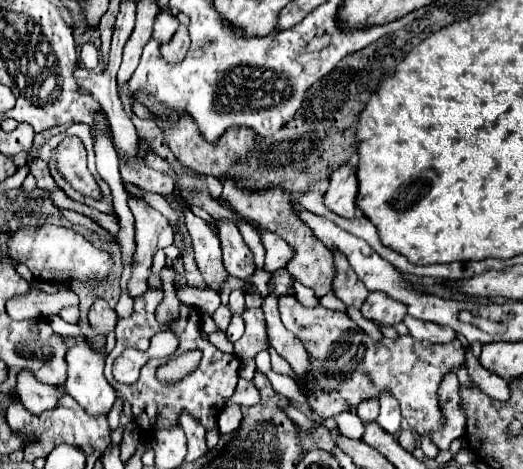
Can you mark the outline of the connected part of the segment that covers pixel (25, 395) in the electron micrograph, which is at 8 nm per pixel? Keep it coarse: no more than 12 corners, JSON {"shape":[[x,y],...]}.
{"shape":[[23,370],[17,390],[33,414],[55,408],[67,394],[63,386],[45,386]]}

